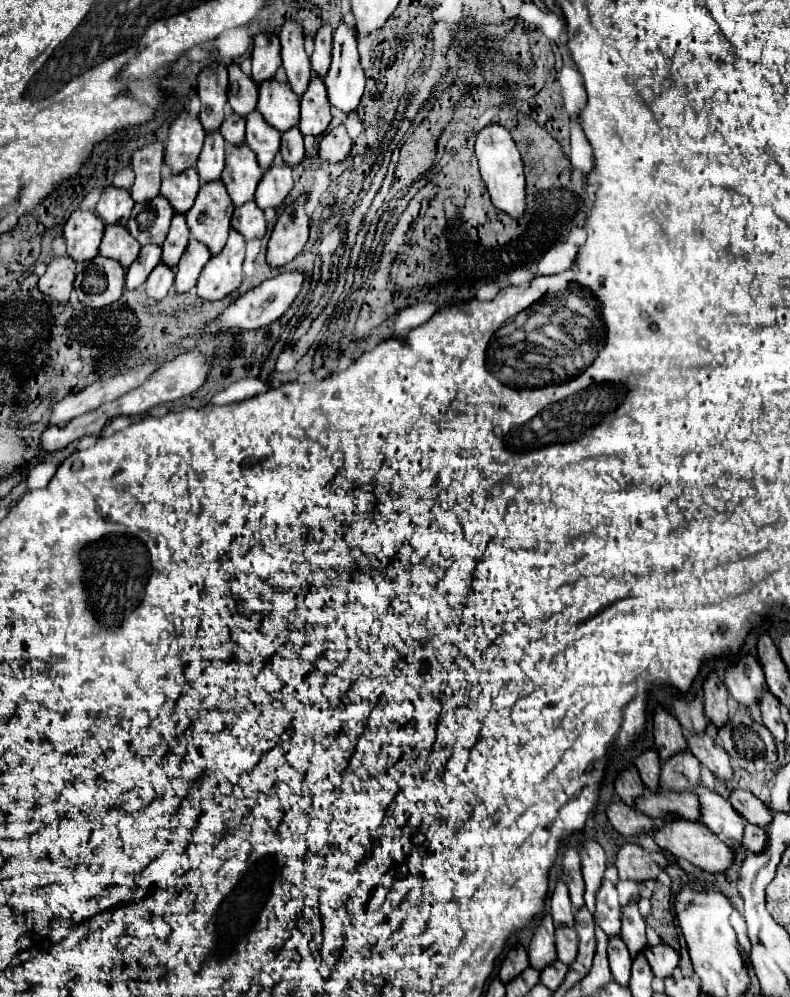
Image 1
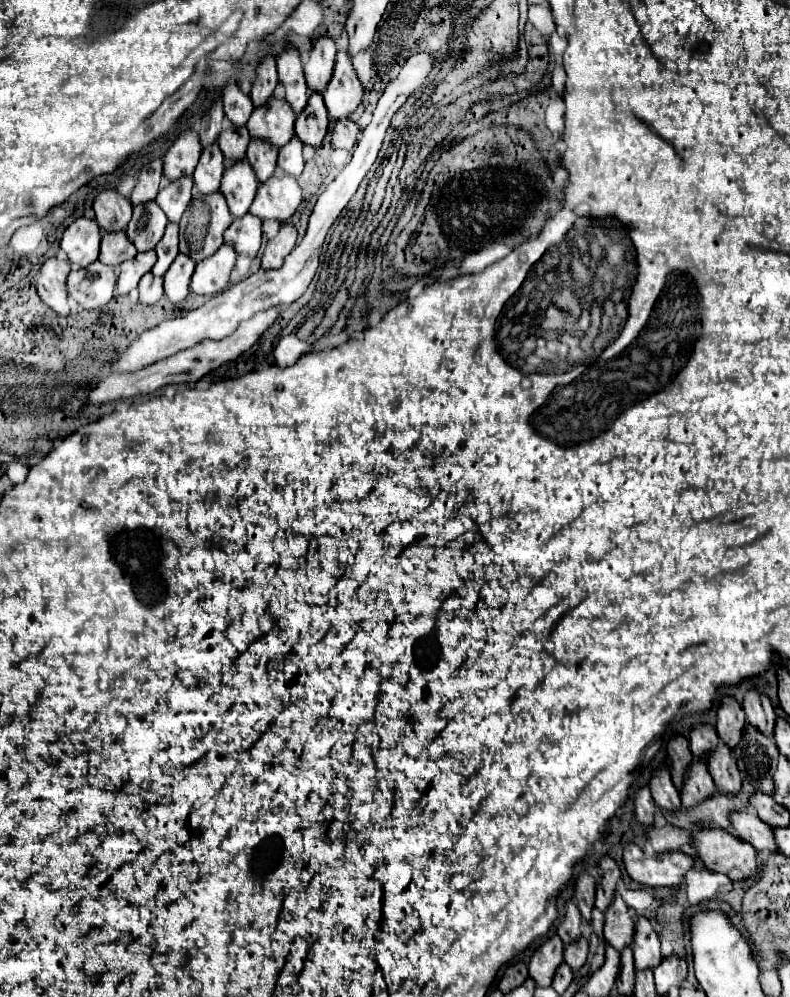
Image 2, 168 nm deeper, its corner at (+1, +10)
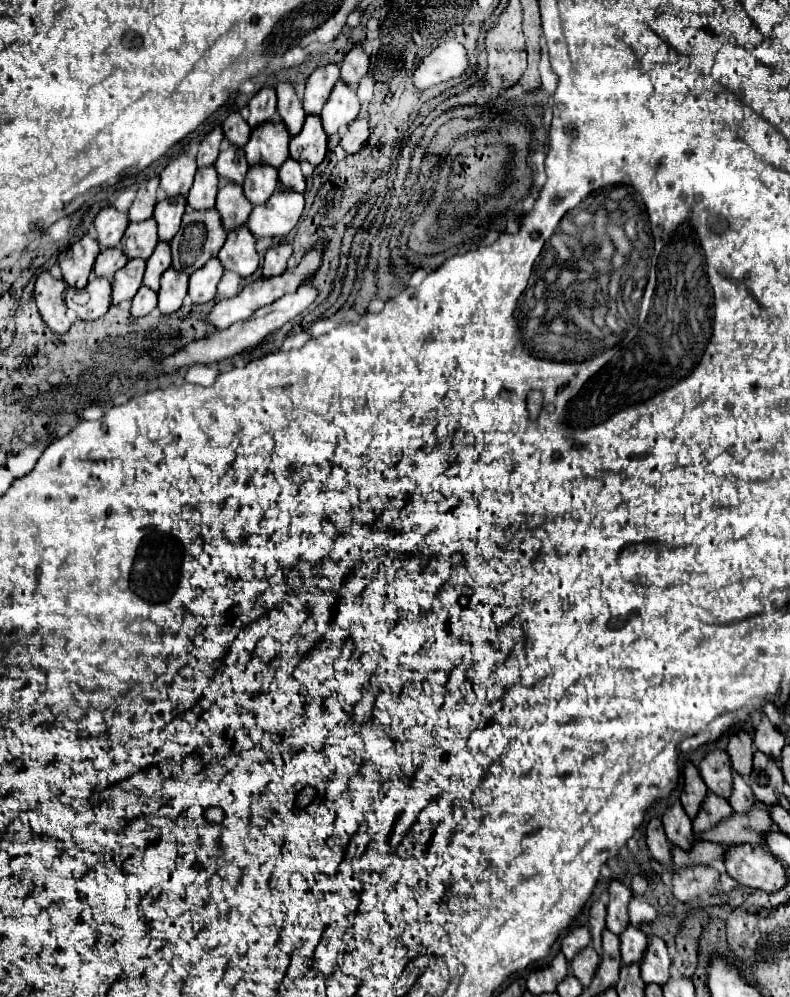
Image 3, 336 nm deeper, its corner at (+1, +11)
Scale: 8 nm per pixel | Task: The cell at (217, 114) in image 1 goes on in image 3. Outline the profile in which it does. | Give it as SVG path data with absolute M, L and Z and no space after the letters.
M215 128L211 134L205 136L205 140L199 146L199 154L197 154L197 166L205 168L205 166L213 166L217 156L219 156L219 144L223 140L223 132L221 128Z

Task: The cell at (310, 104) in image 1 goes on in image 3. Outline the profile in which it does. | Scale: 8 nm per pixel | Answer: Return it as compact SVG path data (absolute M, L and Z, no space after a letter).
M307 116L303 130L299 136L291 138L289 154L297 162L309 162L311 166L319 166L327 152L327 134L321 128L319 116Z

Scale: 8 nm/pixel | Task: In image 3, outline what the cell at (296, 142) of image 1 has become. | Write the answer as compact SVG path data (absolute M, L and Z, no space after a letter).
M287 160L283 168L279 168L279 188L281 190L295 190L303 192L305 190L305 178L301 174L301 166L295 164L295 160Z

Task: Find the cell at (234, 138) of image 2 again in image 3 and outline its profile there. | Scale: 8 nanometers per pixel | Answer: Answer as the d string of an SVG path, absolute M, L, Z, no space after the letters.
M227 148L225 152L219 154L219 160L215 162L215 170L219 174L219 178L231 182L231 184L243 184L245 180L245 174L249 170L247 162L245 162L245 156L239 148Z

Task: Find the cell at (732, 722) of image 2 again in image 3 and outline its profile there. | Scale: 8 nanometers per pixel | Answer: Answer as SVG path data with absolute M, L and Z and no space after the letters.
M739 732L739 734L731 736L727 752L731 756L731 764L733 764L733 768L735 768L737 774L741 774L741 776L751 774L755 748L753 748L753 740L749 738L749 734Z

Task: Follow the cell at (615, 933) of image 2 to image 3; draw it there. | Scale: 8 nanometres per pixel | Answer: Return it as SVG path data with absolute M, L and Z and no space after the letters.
M629 926L627 932L623 932L621 936L621 956L623 956L623 964L635 964L641 962L647 950L647 936L643 932L639 932L637 928Z

